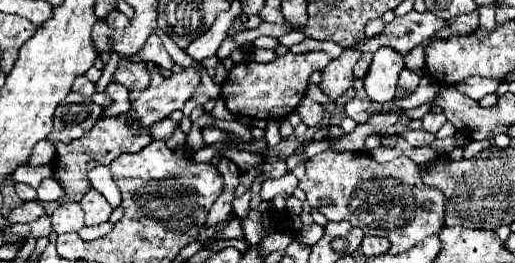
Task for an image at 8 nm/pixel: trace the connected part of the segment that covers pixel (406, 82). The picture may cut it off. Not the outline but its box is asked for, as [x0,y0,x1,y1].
[396,68,420,98]

